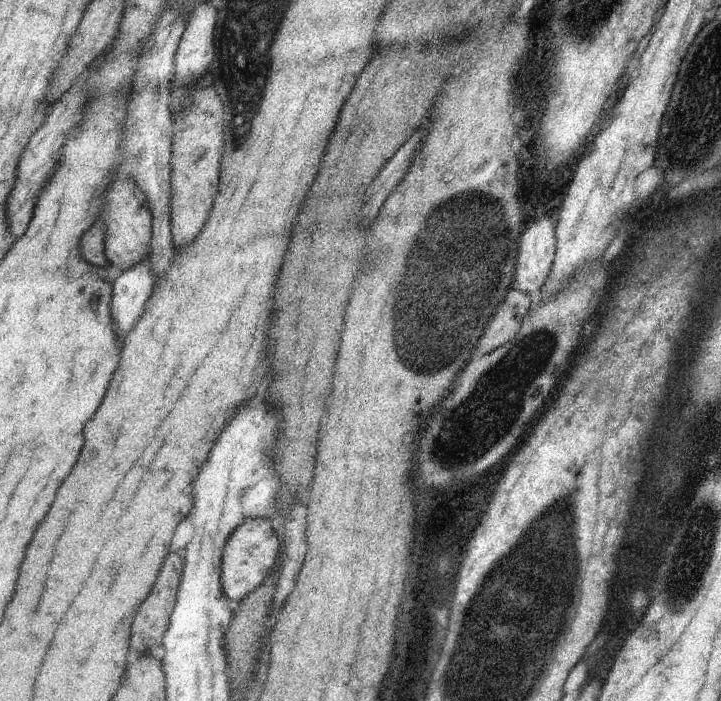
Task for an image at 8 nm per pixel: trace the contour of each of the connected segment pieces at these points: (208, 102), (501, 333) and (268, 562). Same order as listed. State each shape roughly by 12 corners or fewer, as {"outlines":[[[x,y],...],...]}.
{"outlines":[[[202,89],[174,117],[171,232],[191,246],[223,168],[224,101]],[[510,290],[477,344],[481,356],[515,340],[535,297]],[[271,518],[245,520],[223,552],[234,603],[255,592],[281,554]]]}

